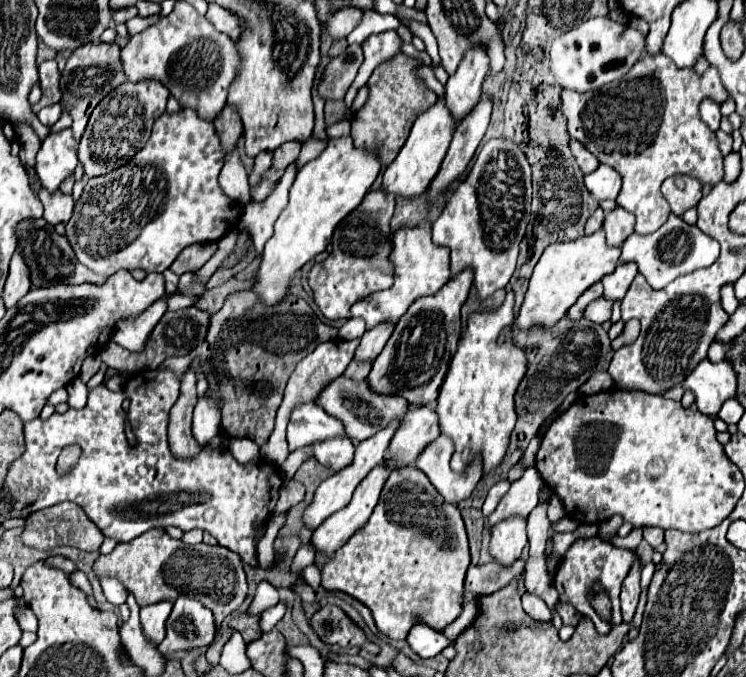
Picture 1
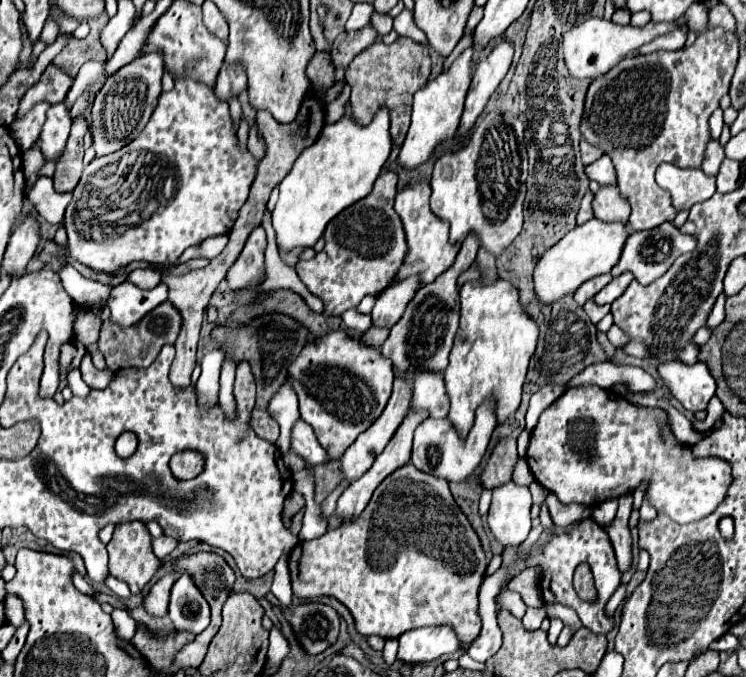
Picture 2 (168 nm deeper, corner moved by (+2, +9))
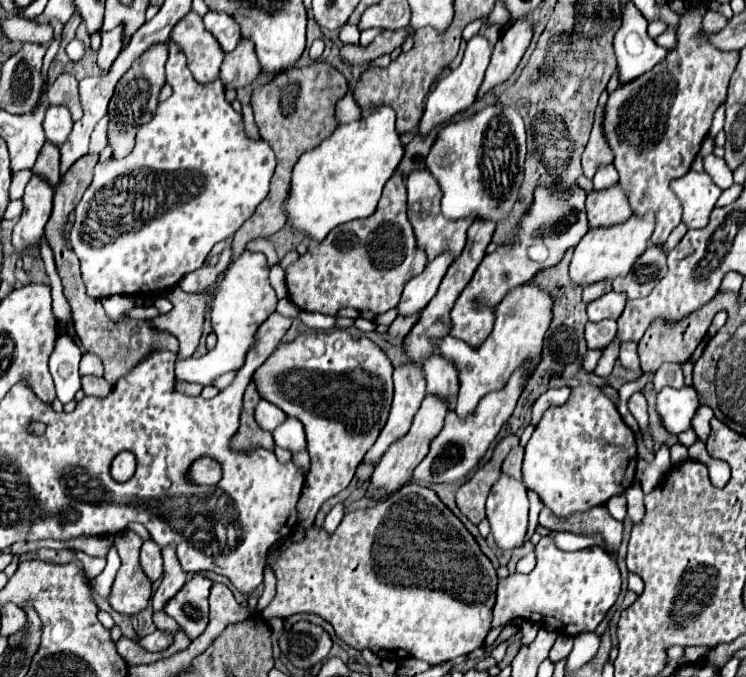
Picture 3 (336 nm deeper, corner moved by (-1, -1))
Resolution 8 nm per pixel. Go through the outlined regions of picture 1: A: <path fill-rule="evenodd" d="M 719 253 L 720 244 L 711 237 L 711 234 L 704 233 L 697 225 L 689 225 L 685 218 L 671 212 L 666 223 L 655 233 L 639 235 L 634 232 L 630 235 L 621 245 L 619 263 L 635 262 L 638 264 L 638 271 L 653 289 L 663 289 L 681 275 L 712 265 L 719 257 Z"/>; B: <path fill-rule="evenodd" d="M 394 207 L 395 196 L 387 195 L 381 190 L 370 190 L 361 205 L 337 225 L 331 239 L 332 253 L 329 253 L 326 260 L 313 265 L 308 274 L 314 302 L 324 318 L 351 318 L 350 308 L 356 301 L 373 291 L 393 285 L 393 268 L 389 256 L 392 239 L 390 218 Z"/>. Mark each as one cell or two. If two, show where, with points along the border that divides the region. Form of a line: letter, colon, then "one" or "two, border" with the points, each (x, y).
A: one
B: one

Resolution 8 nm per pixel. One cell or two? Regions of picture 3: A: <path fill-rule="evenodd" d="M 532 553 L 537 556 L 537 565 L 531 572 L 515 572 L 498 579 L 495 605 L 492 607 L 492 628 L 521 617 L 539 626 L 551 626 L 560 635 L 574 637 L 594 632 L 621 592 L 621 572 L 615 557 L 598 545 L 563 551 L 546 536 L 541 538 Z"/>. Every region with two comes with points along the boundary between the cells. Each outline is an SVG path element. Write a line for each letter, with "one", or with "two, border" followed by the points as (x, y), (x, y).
A: one

